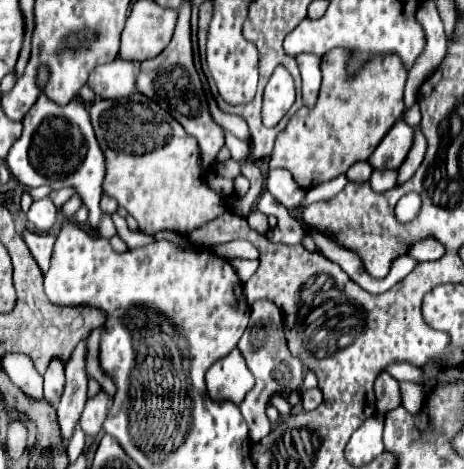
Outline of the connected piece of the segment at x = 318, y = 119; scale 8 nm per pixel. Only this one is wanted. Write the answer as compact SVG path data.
M332 49L322 57L322 83L316 107L314 109L302 107L290 117L284 131L278 133L274 151L270 155L270 167L286 167L294 175L296 183L300 183L300 187L304 189L310 189L322 181L330 181L336 175L346 173L352 163L368 159L378 147L378 143L382 141L382 137L388 133L388 129L404 113L404 85L408 73L404 71L396 55L372 59L352 79L346 73L346 61L348 61L348 53L344 49Z

